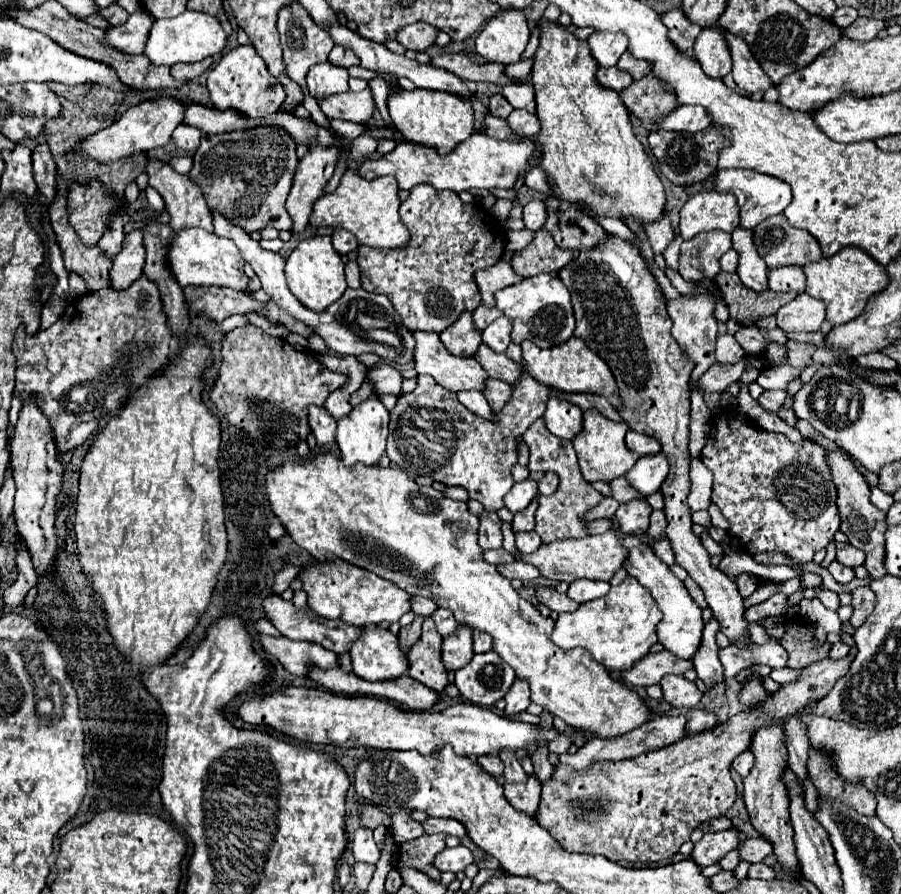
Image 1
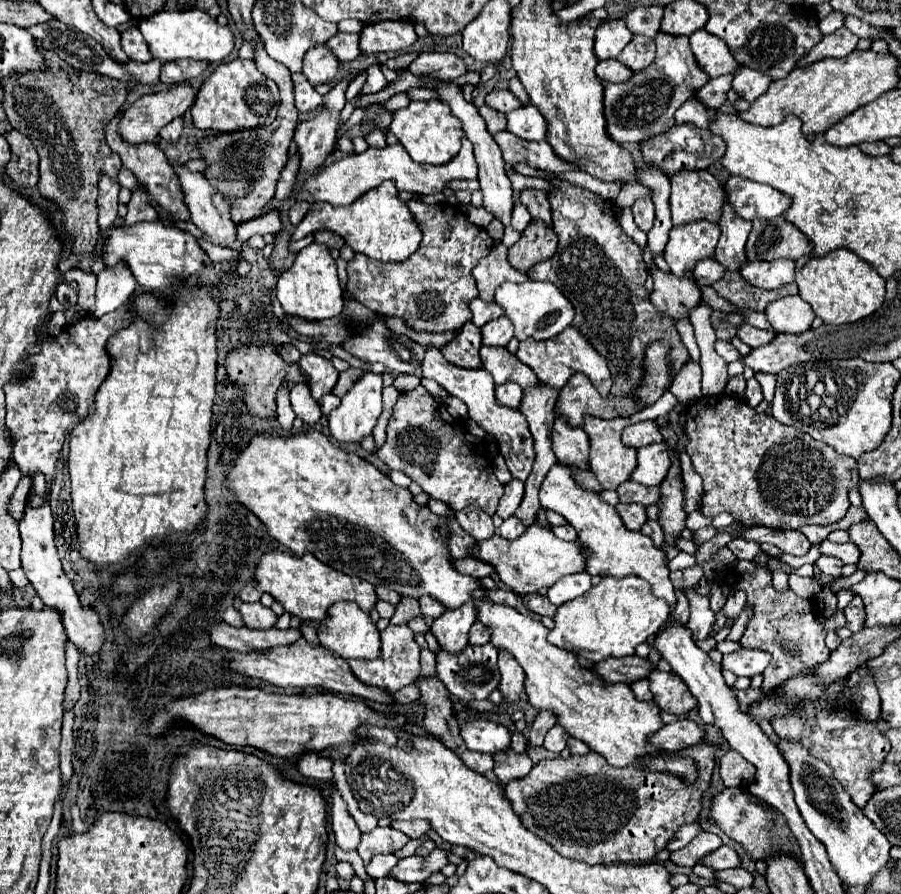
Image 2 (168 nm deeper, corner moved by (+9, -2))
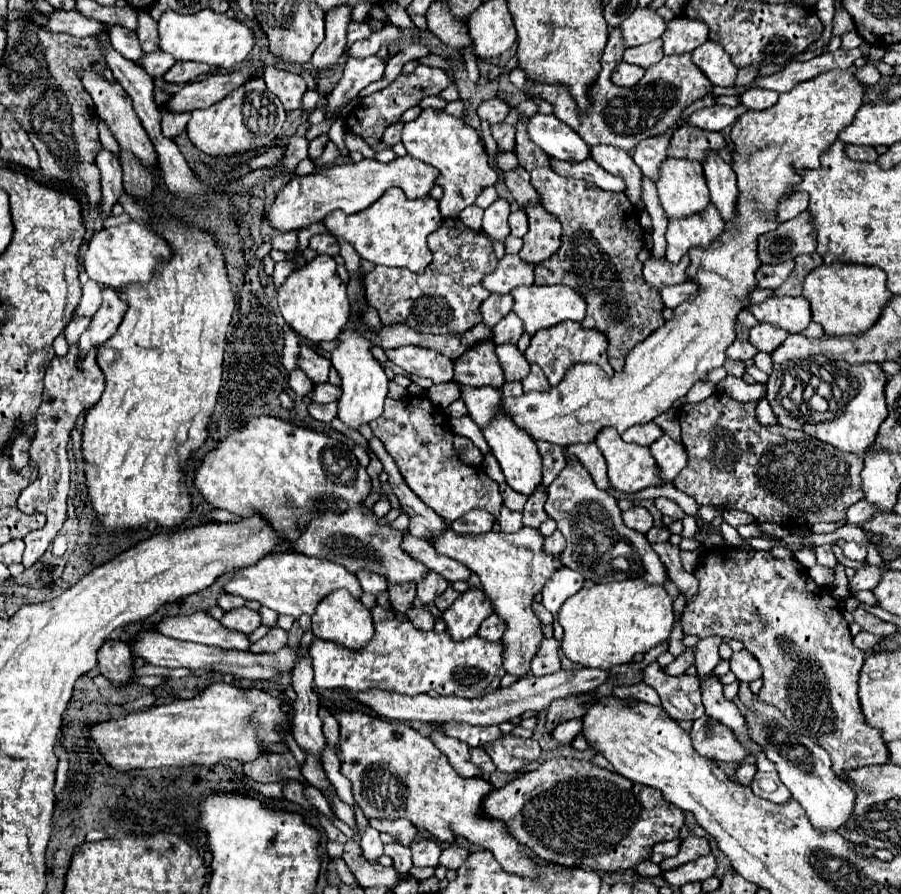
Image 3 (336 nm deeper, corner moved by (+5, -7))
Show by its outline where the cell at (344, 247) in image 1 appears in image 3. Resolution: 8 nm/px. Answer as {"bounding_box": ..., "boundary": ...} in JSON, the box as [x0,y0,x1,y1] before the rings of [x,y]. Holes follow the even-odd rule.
{"bounding_box":[310,234,340,256],"boundary":[[[318,234],[310,238],[310,248],[316,254],[330,254],[330,256],[338,256],[340,254],[340,244],[332,234]]]}

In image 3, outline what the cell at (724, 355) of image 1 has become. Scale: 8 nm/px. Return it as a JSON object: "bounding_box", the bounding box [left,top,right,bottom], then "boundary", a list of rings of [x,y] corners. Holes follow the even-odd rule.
{"bounding_box":[726,340,758,360],"boundary":[[[734,340],[734,344],[730,344],[730,348],[726,350],[726,360],[748,360],[754,358],[758,350],[748,342],[748,340]]]}

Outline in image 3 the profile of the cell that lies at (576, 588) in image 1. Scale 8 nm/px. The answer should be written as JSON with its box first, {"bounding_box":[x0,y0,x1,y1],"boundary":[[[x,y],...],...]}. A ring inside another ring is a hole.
{"bounding_box":[542,568,584,614],"boundary":[[[570,568],[558,570],[558,572],[552,574],[552,578],[542,588],[542,604],[552,614],[556,614],[560,610],[562,602],[566,598],[570,598],[572,594],[576,594],[578,590],[582,590],[582,586],[584,586],[584,576],[582,574],[578,574]]]}

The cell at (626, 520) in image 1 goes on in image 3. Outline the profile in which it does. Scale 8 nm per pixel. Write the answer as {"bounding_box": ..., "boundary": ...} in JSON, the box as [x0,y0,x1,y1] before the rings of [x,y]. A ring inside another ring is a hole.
{"bounding_box":[622,506,652,534],"boundary":[[[632,506],[622,514],[624,524],[636,532],[646,534],[652,528],[652,514],[644,506]]]}

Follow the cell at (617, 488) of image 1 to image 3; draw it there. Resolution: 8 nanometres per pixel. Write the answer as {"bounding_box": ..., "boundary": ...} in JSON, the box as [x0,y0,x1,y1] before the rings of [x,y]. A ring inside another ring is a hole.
{"bounding_box":[654,498,684,520],"boundary":[[[656,498],[656,500],[654,500],[654,506],[656,506],[664,516],[672,516],[672,518],[678,518],[678,520],[684,518],[684,510],[682,510],[674,500]]]}

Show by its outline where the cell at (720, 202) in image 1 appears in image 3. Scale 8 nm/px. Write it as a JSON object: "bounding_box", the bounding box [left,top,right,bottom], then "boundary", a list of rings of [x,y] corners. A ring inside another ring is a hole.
{"bounding_box":[656,158,710,218],"boundary":[[[666,158],[656,184],[660,202],[668,218],[688,218],[710,206],[702,164],[684,158]]]}

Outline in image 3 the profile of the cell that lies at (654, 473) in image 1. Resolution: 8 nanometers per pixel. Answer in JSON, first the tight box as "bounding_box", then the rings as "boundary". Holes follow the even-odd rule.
{"bounding_box":[650,436,686,482],"boundary":[[[662,436],[658,438],[658,442],[654,442],[650,446],[650,452],[656,460],[658,466],[658,474],[662,482],[672,482],[676,478],[676,474],[686,466],[686,450],[682,444],[674,442],[670,436]]]}

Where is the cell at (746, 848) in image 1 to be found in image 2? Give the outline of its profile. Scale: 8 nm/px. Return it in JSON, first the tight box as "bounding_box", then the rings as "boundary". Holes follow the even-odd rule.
{"bounding_box":[698,845,740,871],"boundary":[[[722,845],[720,849],[716,849],[712,853],[706,853],[698,863],[706,865],[706,867],[710,867],[714,871],[718,871],[718,869],[730,869],[730,867],[740,867],[740,859],[738,859],[736,851],[730,849],[730,847],[726,847],[726,845]]]}

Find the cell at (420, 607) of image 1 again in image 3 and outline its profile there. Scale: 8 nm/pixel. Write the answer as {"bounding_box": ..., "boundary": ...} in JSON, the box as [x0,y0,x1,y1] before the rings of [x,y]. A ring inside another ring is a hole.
{"bounding_box":[358,572,388,596],"boundary":[[[358,572],[358,580],[360,580],[360,586],[364,588],[364,592],[370,592],[374,596],[380,596],[388,590],[388,584],[374,572]]]}

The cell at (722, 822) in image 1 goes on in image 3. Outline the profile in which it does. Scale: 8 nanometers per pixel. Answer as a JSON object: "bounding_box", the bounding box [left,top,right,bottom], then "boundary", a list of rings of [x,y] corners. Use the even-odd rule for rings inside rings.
{"bounding_box":[652,838,680,864],"boundary":[[[680,838],[676,840],[670,840],[670,842],[660,842],[658,846],[654,846],[654,852],[652,852],[652,862],[660,864],[664,858],[670,858],[674,856],[678,850],[680,850]]]}

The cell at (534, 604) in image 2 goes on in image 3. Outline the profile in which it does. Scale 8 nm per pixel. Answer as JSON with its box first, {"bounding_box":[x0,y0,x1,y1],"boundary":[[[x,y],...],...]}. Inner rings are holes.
{"bounding_box":[532,602,556,624],"boundary":[[[534,602],[534,604],[532,604],[532,610],[534,610],[534,614],[540,618],[542,624],[554,624],[554,620],[556,620],[554,614],[548,612],[540,602]]]}

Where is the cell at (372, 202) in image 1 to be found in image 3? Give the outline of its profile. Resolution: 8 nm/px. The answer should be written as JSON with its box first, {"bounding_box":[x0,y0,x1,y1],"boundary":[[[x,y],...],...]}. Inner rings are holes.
{"bounding_box":[322,188,442,272],"boundary":[[[390,188],[386,190],[386,194],[382,194],[378,202],[374,202],[366,210],[352,216],[344,214],[342,210],[334,210],[322,222],[330,234],[350,242],[360,258],[372,264],[408,268],[410,272],[424,272],[426,266],[432,262],[432,252],[426,244],[426,238],[440,226],[442,216],[434,198],[408,200],[402,194],[402,188]]]}

